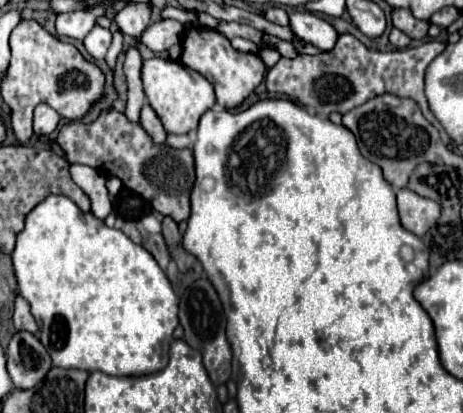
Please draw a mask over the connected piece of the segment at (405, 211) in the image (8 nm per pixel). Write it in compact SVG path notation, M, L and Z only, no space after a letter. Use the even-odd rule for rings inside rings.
M411 189L397 191L397 209L401 225L417 237L423 237L437 223L441 213L441 207L435 201L417 197L417 193L413 193Z

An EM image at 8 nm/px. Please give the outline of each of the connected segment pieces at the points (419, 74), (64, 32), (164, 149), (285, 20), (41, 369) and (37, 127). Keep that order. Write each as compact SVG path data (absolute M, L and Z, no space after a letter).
M339 35L333 51L323 55L297 55L295 59L285 59L267 71L267 89L271 93L281 93L311 109L317 115L329 115L333 111L347 113L365 101L373 99L373 95L391 93L395 97L413 99L421 107L425 117L433 117L427 97L425 97L425 69L429 63L445 51L445 43L429 41L419 47L407 47L401 51L379 53L367 49L353 35Z
M95 3L93 9L77 9L77 13L61 13L57 17L57 35L71 39L85 39L95 21L107 13L105 3Z
M111 109L103 111L99 115L99 119L93 121L91 125L85 125L81 121L71 121L71 123L63 125L59 131L57 143L65 149L69 163L89 165L93 169L103 171L105 175L117 175L129 189L133 189L143 199L147 199L151 203L151 207L155 211L159 211L161 215L169 215L177 223L189 219L189 215L191 215L189 197L191 197L193 183L195 183L195 161L193 161L193 153L189 149L177 151L169 145L153 145L151 137L147 135L147 131L139 123L129 123L123 113L111 111Z
M273 7L265 13L265 17L271 21L271 23L277 23L277 25L289 25L289 13L281 7Z
M17 331L7 347L7 371L17 389L31 389L51 367L51 357L33 333Z
M41 103L35 107L35 119L33 119L33 131L37 135L49 135L55 131L57 123L61 121L59 113L55 113L47 103Z

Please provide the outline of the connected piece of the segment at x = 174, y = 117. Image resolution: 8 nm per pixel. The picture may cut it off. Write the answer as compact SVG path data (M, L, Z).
M147 59L143 61L141 79L145 87L145 95L157 117L161 119L167 133L173 135L185 135L197 129L199 119L205 111L209 111L215 105L215 93L213 85L199 75L193 69L187 69L185 65L169 59Z

